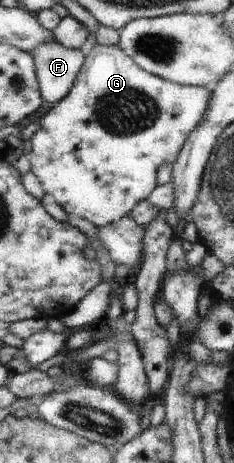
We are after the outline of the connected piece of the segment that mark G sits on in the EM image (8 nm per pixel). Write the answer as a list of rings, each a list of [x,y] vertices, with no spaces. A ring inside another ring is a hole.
[[[95,45],[86,56],[84,70],[80,72],[72,91],[39,119],[40,127],[30,140],[32,144],[30,150],[31,170],[43,185],[45,194],[53,195],[72,218],[85,218],[99,229],[108,224],[115,224],[123,217],[129,217],[137,203],[148,200],[152,190],[158,187],[157,170],[159,170],[159,166],[163,162],[170,162],[171,164],[176,162],[189,135],[195,130],[197,124],[203,122],[204,116],[207,115],[211,100],[212,87],[196,87],[174,83],[142,69],[120,46]]]

